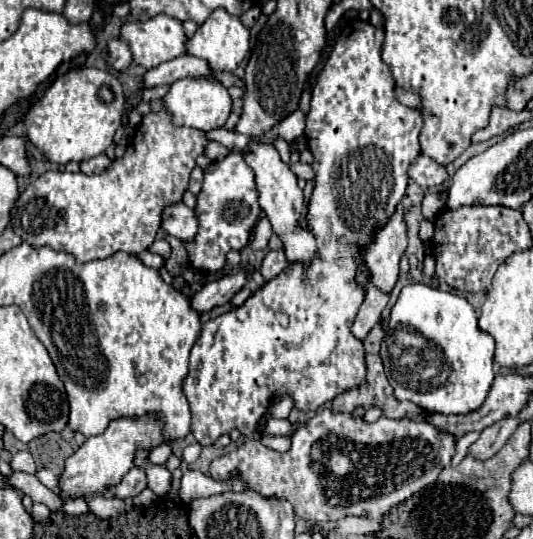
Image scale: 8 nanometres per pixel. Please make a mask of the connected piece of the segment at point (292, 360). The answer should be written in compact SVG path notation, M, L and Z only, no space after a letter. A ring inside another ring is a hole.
M370 21L350 23L338 37L312 89L312 107L306 117L304 137L314 155L314 191L306 213L306 229L316 239L314 261L310 265L288 263L274 281L258 287L244 305L206 321L192 347L190 371L182 391L192 411L192 435L200 445L212 445L232 429L238 429L242 435L252 435L268 415L268 409L284 395L290 395L294 407L306 413L330 403L338 393L366 383L364 345L350 329L366 295L364 285L356 283L358 249L370 245L370 233L390 221L390 213L394 213L404 197L408 185L406 171L420 155L418 135L422 129L422 115L416 109L404 107L394 95L396 81L380 57L382 43L384 29L374 27ZM276 311L288 313L288 327L280 327L274 315Z

